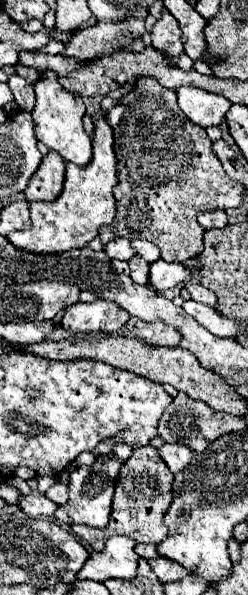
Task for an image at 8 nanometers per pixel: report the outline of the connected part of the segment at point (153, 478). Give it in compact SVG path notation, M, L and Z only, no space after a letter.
M142 446L132 452L132 456L122 464L114 500L112 500L112 514L110 522L100 532L82 532L82 526L72 526L72 534L86 542L92 550L104 550L104 544L110 536L130 536L136 542L150 542L160 544L168 536L168 526L164 524L164 514L168 512L170 504L174 500L174 474L162 460L158 448L154 446Z

